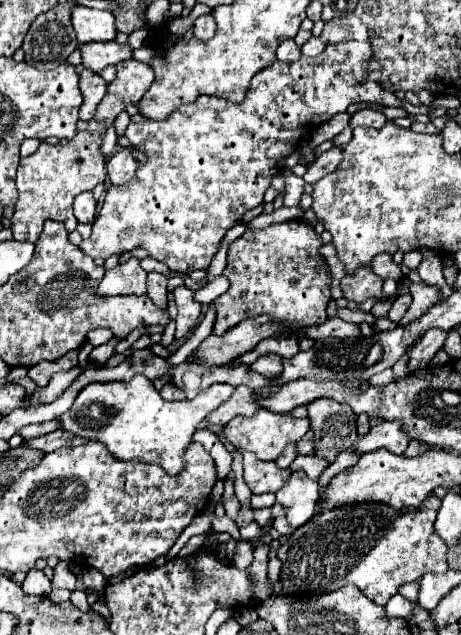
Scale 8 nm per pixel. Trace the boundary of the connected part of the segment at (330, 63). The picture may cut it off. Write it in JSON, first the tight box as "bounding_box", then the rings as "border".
{"bounding_box":[78,41,402,273],"border":[[[344,41],[328,45],[318,57],[300,57],[294,63],[276,61],[268,69],[256,73],[248,97],[236,105],[218,97],[200,95],[194,103],[180,105],[162,121],[142,121],[130,123],[126,137],[132,145],[146,153],[148,163],[140,165],[136,177],[120,187],[110,187],[106,191],[104,205],[92,223],[92,235],[82,239],[78,245],[92,259],[108,259],[142,247],[152,259],[168,265],[170,271],[190,273],[196,269],[206,269],[218,251],[218,245],[228,229],[240,223],[248,209],[264,203],[264,191],[276,173],[282,171],[284,159],[294,151],[298,139],[317,128],[306,123],[330,121],[336,113],[344,113],[348,105],[360,101],[372,101],[388,107],[402,107],[402,101],[384,91],[376,81],[368,77],[368,59],[372,49],[368,41]]]}

